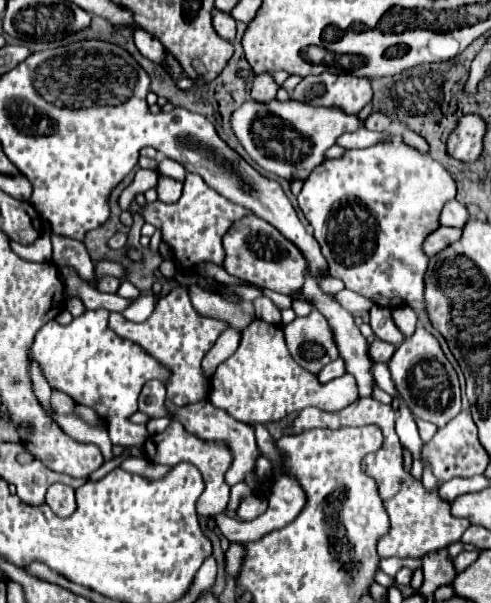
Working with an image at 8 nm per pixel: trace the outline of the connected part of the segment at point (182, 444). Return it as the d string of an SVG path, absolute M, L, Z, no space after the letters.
M168 425L166 431L162 431L162 439L158 437L150 437L146 443L144 443L144 455L146 459L154 461L154 463L182 463L182 461L188 461L192 463L200 473L202 473L202 479L204 479L204 491L202 495L198 497L198 503L196 503L196 511L198 515L204 515L204 517L212 517L212 515L218 515L218 513L224 513L226 507L228 507L228 499L230 499L230 487L226 485L224 481L224 473L228 471L230 463L232 463L232 455L226 453L224 445L204 445L200 439L194 439L188 431L184 431L182 425Z

